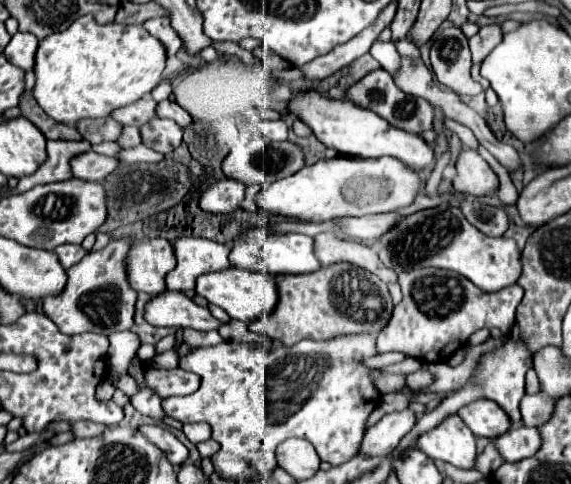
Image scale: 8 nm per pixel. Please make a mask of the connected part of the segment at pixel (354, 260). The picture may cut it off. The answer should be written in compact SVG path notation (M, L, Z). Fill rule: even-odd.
M319 233L315 237L315 255L323 267L329 267L333 263L351 263L363 267L365 271L371 271L373 275L379 275L387 285L397 283L395 271L383 267L371 247L335 237L333 233Z

